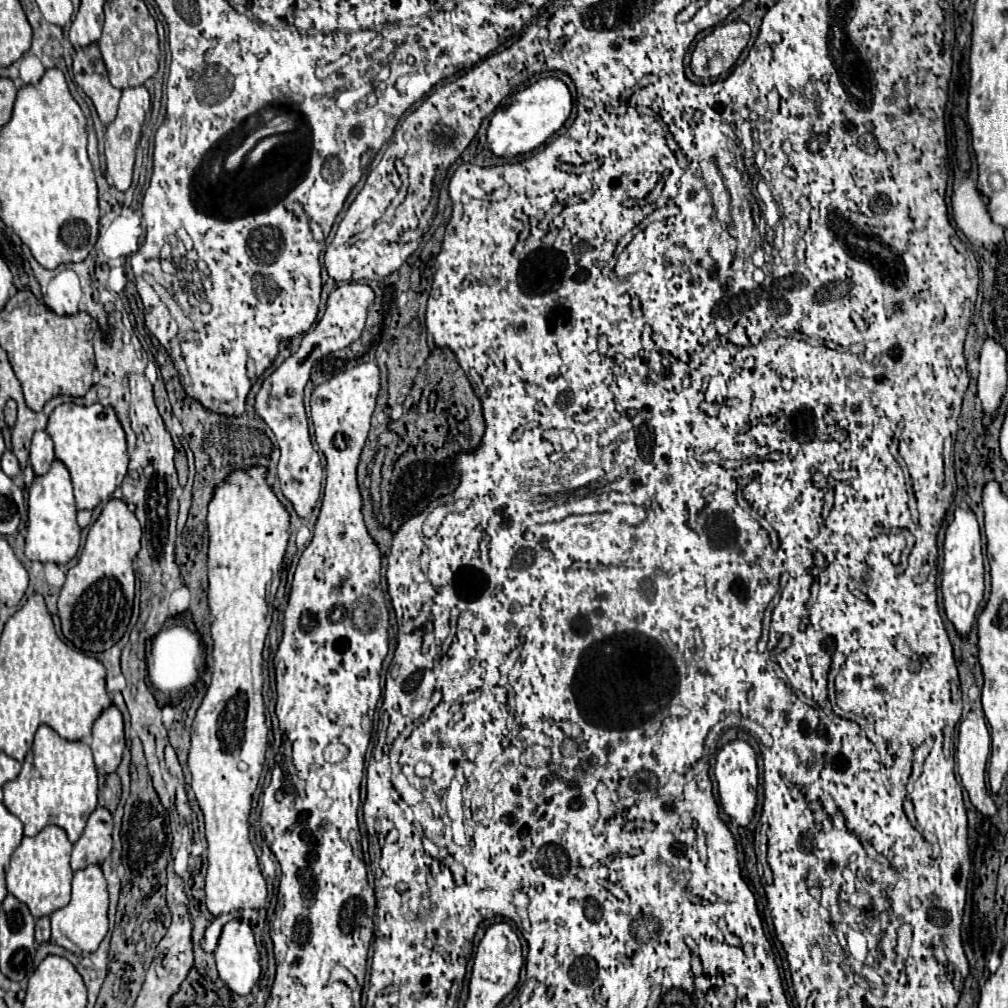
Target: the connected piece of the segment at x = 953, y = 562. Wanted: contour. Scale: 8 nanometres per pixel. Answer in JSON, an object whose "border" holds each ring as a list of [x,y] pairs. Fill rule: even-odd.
{"border":[[[956,508],[952,522],[944,536],[944,566],[942,566],[942,598],[948,620],[956,626],[960,634],[972,628],[976,610],[984,594],[984,556],[982,556],[982,536],[980,524],[972,510]]]}

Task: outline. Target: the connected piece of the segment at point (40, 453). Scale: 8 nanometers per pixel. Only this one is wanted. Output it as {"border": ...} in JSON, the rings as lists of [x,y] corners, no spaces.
{"border":[[[36,432],[30,448],[30,464],[36,476],[44,476],[50,470],[50,464],[56,460],[52,438],[46,432]]]}

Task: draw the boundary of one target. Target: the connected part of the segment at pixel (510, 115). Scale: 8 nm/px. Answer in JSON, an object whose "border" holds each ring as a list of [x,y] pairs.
{"border":[[[554,76],[542,78],[516,93],[512,98],[512,104],[498,108],[494,112],[488,126],[490,150],[502,158],[512,158],[518,154],[532,152],[564,126],[564,122],[570,116],[570,110],[572,110],[572,96],[568,86]]]}

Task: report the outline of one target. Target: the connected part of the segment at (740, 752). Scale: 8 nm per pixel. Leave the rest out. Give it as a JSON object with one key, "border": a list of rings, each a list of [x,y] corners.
{"border":[[[736,738],[724,744],[722,750],[716,754],[714,776],[718,780],[718,792],[720,792],[720,802],[724,806],[724,812],[732,820],[736,820],[740,826],[748,826],[754,816],[756,787],[758,786],[757,758],[752,746],[742,738]]]}

